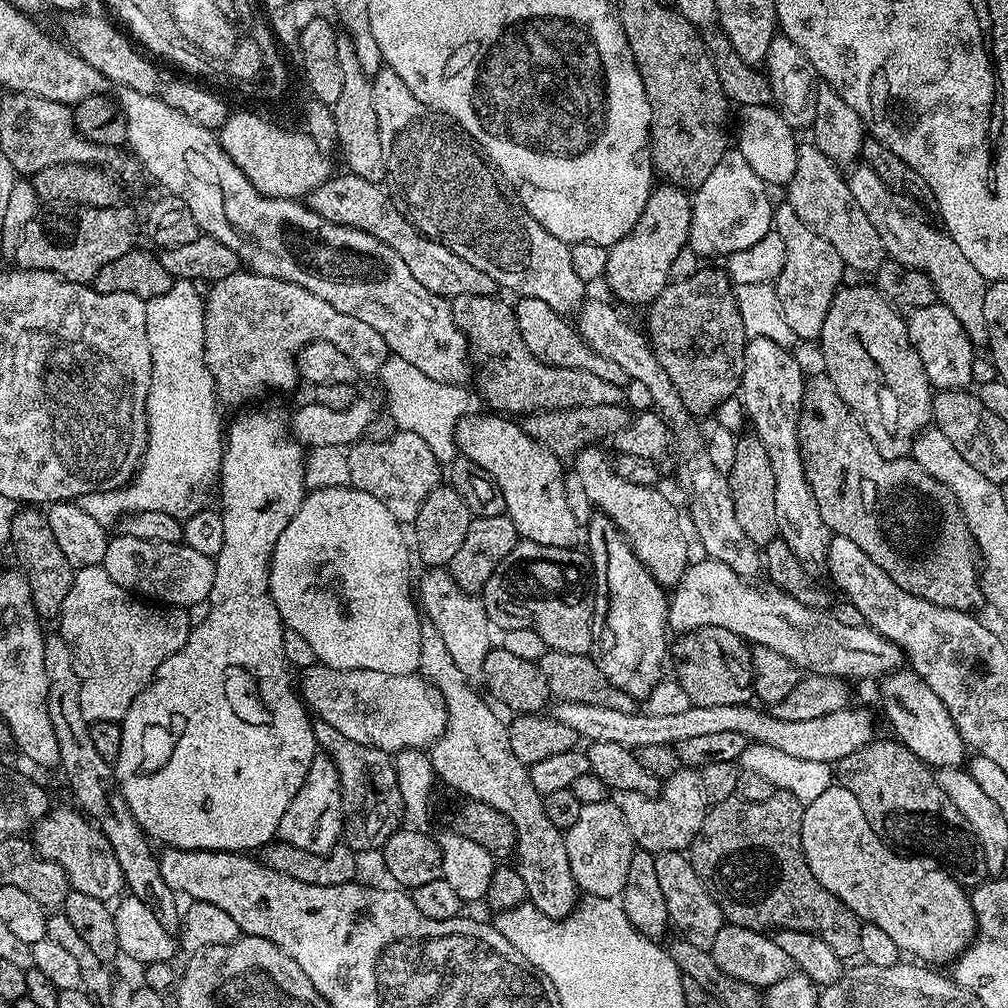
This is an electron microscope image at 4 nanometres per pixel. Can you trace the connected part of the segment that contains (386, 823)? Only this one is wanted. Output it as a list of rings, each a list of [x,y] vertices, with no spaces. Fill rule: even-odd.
[[[313,719],[312,729],[317,745],[321,749],[330,749],[332,761],[340,775],[340,789],[344,799],[344,834],[343,843],[353,852],[363,854],[383,849],[384,843],[401,826],[404,804],[398,788],[396,766],[393,757],[382,749],[358,742],[345,740],[330,725]]]

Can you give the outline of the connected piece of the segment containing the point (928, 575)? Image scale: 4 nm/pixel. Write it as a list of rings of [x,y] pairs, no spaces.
[[[827,374],[819,375],[809,375],[804,385],[804,397],[800,403],[800,453],[804,455],[804,469],[810,482],[810,490],[818,502],[818,510],[822,514],[824,527],[828,529],[829,533],[850,538],[850,542],[858,545],[858,550],[862,550],[862,554],[866,554],[870,558],[870,562],[874,562],[874,566],[881,568],[883,572],[892,578],[894,583],[902,586],[910,594],[921,596],[922,599],[929,600],[940,608],[953,608],[959,612],[976,610],[976,607],[982,604],[984,600],[984,592],[980,588],[981,569],[978,567],[976,540],[972,536],[971,530],[968,529],[968,523],[962,514],[960,504],[954,498],[954,494],[948,488],[948,485],[938,482],[928,472],[921,472],[920,467],[916,465],[916,461],[911,458],[903,460],[882,458],[878,446],[874,446],[870,434],[866,434],[864,424],[856,417],[852,407],[846,402],[842,402],[842,394],[838,394],[838,390],[834,390],[834,382],[830,382]]]

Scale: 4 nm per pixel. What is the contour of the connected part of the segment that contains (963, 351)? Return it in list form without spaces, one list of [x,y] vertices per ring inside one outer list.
[[[939,302],[922,306],[922,310],[907,313],[906,319],[912,348],[918,354],[918,358],[922,358],[926,378],[933,389],[945,392],[967,389],[972,384],[972,371],[977,353],[962,322],[958,322],[958,318],[954,318],[954,313]]]

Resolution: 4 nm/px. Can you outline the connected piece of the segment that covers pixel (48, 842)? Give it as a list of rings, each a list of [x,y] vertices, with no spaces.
[[[75,807],[55,808],[45,812],[31,825],[30,840],[35,844],[36,851],[62,868],[75,891],[105,902],[115,901],[125,891],[126,885],[124,871],[114,856],[110,842],[83,811]]]

